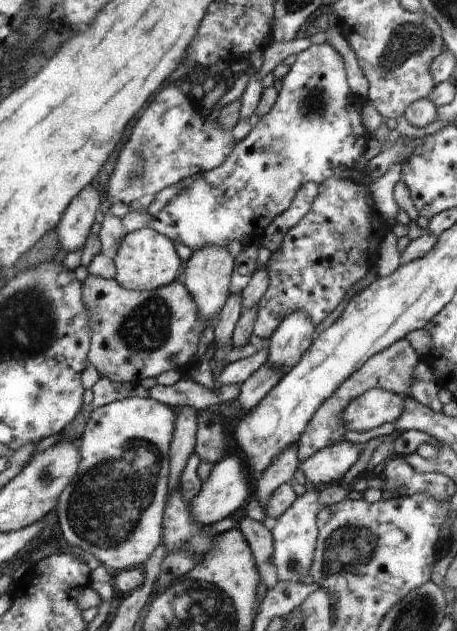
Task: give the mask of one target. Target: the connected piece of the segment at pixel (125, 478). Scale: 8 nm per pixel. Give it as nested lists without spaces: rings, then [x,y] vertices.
[[[128,397],[90,411],[82,437],[78,440],[81,460],[78,472],[60,494],[56,504],[62,541],[78,547],[117,573],[142,567],[162,541],[164,511],[170,497],[170,447],[175,433],[175,409],[154,398]]]

